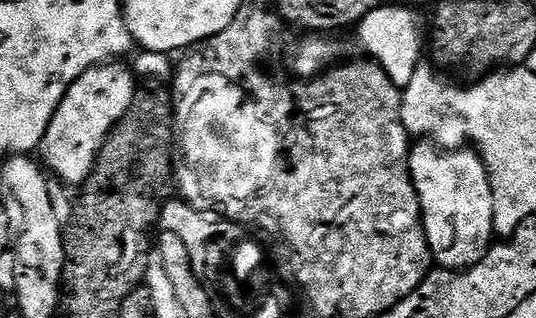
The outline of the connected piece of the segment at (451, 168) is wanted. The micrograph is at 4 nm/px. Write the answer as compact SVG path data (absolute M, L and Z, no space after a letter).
M418 142L411 147L410 150L410 177L414 179L414 188L418 192L418 201L422 207L422 225L426 228L426 241L430 247L431 257L441 267L452 268L455 270L469 270L482 261L486 256L487 252L492 247L492 241L495 239L494 236L494 203L496 203L496 197L492 186L490 185L490 179L486 173L486 167L482 161L481 156L478 155L477 151L474 150L447 150L445 148L438 147L433 142Z

